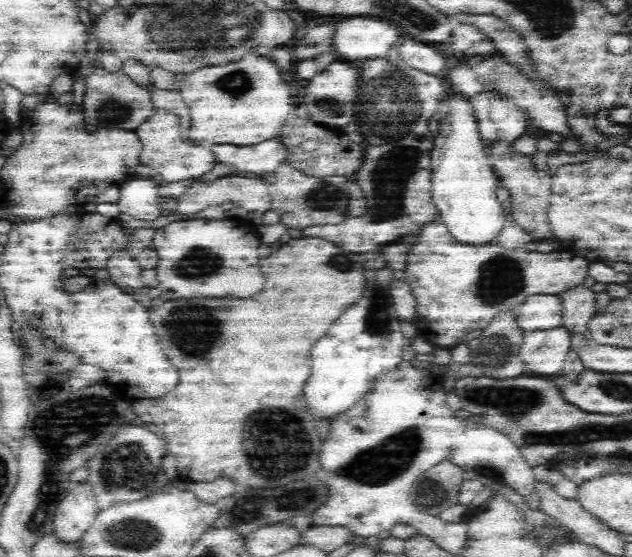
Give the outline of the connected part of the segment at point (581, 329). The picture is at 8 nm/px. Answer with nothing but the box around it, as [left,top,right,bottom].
[558,285,597,338]

